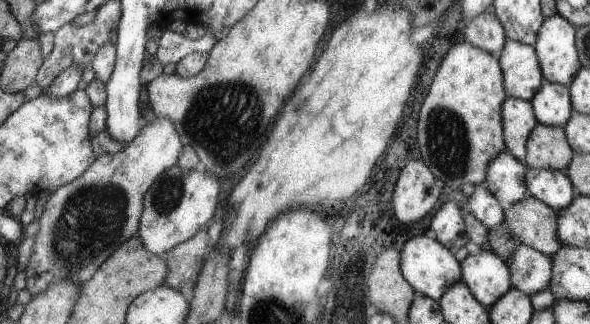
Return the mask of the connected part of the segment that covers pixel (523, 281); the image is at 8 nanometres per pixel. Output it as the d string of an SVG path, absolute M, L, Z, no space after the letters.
M519 243L511 262L512 286L530 295L549 288L552 282L552 257Z

